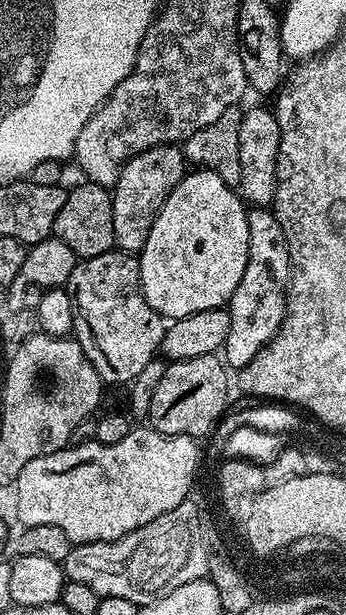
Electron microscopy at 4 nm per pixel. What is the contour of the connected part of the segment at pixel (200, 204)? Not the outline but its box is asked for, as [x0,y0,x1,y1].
[139,169,248,321]

